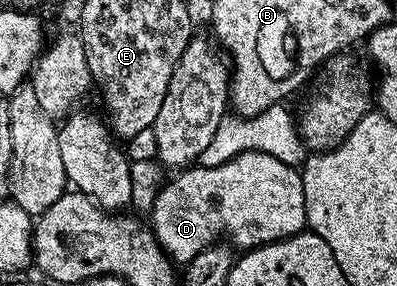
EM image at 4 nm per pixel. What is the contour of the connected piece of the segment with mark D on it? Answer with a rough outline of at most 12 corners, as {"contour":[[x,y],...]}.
{"contour":[[265,152],[195,165],[151,228],[186,265],[222,236],[250,251],[302,232],[300,172]]}

